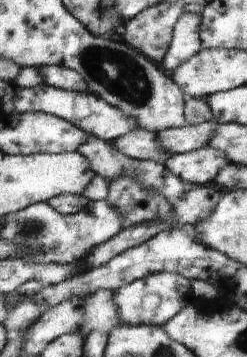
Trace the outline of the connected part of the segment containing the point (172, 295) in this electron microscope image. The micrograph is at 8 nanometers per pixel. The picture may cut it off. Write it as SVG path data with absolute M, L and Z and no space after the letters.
M156 272L145 278L130 282L114 292L118 314L124 325L163 326L194 301L191 280L174 272Z

